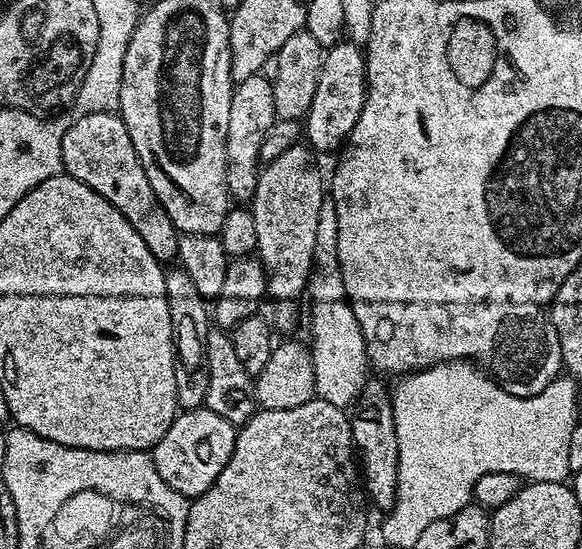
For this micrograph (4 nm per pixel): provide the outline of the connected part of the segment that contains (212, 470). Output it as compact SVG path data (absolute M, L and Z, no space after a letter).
M196 407L177 413L166 435L151 450L158 476L184 497L194 499L216 483L233 455L237 427L208 407Z

